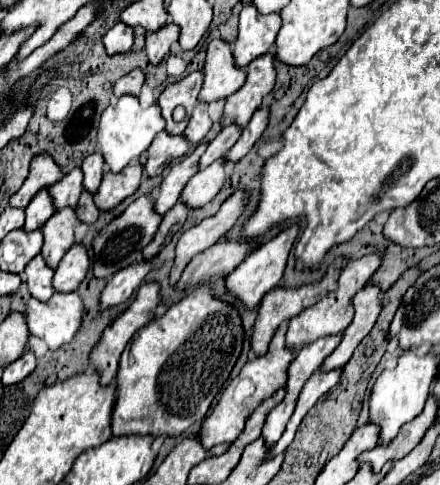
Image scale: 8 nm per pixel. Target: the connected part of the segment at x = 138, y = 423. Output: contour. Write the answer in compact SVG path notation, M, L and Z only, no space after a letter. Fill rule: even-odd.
M200 284L196 286L188 296L184 296L180 302L172 304L160 318L148 322L146 326L142 326L138 330L138 334L132 338L132 342L128 344L128 348L124 350L122 354L122 360L120 360L120 368L118 368L118 374L116 374L116 380L114 384L118 386L118 398L116 398L116 404L114 404L114 412L112 412L112 434L114 436L124 436L124 434L152 434L152 436L178 436L182 432L186 432L194 422L200 422L204 420L212 400L216 398L216 394L220 392L220 388L224 386L224 382L228 380L240 352L242 352L242 346L244 346L244 328L242 328L242 318L238 314L238 310L228 304L228 302L222 302L218 298L212 296L210 292L210 284Z

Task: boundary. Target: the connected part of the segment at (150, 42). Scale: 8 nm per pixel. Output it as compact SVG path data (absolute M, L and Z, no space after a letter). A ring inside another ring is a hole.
M166 24L164 28L152 34L146 34L146 54L152 64L160 64L164 56L170 52L170 46L178 40L178 34L180 34L178 28L180 26L176 24Z

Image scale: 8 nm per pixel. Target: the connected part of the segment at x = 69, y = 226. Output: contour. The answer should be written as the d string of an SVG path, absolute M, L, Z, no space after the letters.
M58 210L42 226L42 236L44 236L42 258L48 262L50 268L56 268L62 256L74 246L76 226L78 226L78 218L74 210Z

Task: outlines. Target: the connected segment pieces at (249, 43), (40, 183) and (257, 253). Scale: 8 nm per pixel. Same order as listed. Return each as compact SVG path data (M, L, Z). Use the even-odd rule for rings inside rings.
M246 4L240 12L238 38L232 44L234 64L238 68L248 66L254 58L264 56L276 42L280 30L280 14L256 14L252 4Z
M40 154L32 160L32 170L26 178L26 182L22 184L22 188L10 198L10 206L12 208L26 208L30 204L30 200L42 190L42 188L50 188L52 184L56 184L62 178L60 168L56 166L56 162L48 156L48 154Z
M294 222L292 226L288 226L286 230L282 230L278 236L274 236L272 240L268 240L266 244L262 244L258 250L254 250L230 276L228 276L228 290L238 296L246 308L256 308L260 304L260 300L264 298L264 294L272 288L278 286L282 274L284 274L284 268L286 268L286 262L288 262L288 254L298 238L298 232L300 232L300 224Z

